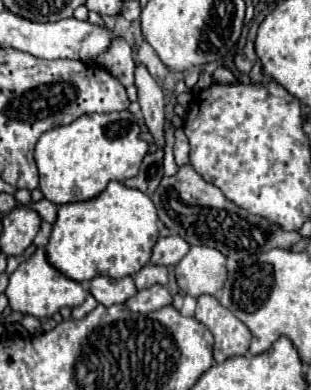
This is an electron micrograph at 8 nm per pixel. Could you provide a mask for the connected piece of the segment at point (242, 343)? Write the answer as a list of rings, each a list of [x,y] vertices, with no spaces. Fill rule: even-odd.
[[[201,295],[197,299],[195,319],[213,333],[213,359],[217,363],[223,363],[235,355],[245,355],[249,351],[249,329],[229,309],[225,309],[217,297]]]

